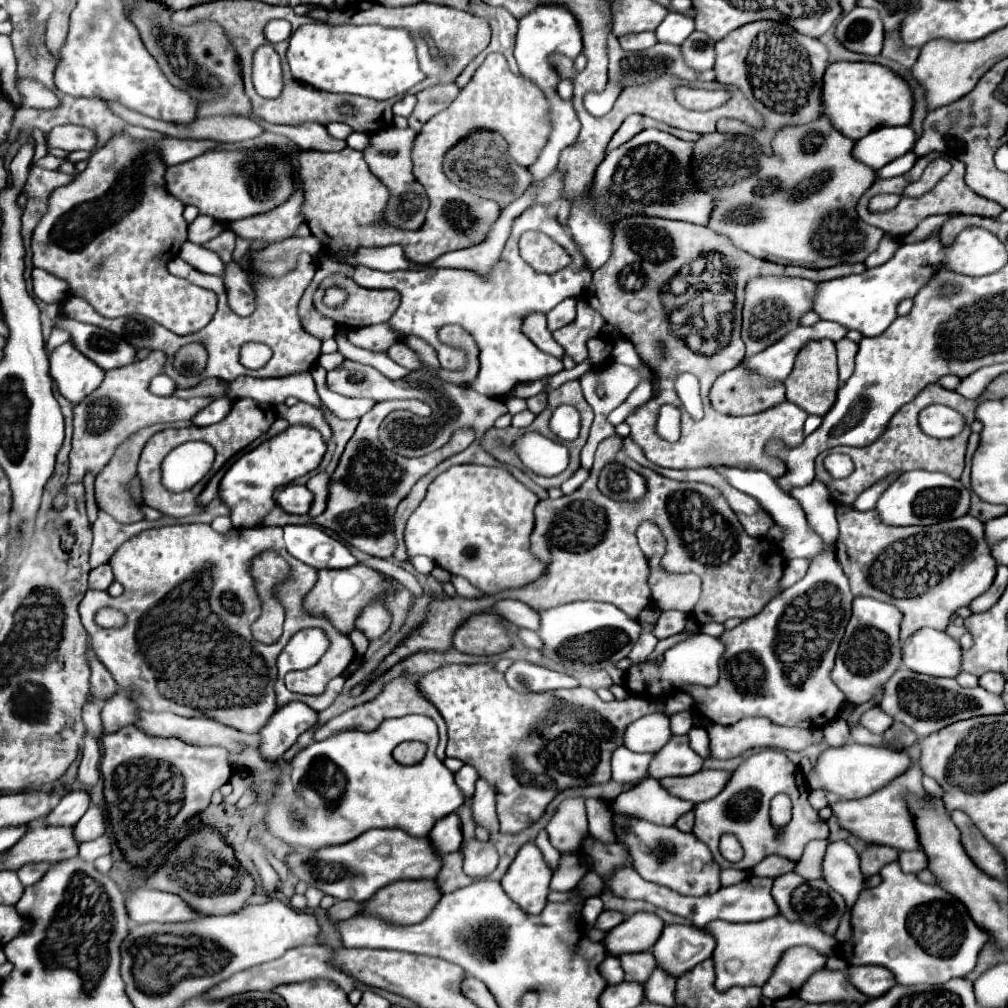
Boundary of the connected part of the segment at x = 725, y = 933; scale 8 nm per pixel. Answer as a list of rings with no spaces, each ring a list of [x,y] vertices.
[[[775,915],[773,919],[757,921],[757,923],[729,923],[729,921],[711,921],[705,931],[709,931],[717,947],[713,951],[713,963],[715,963],[715,989],[727,991],[735,985],[763,985],[765,979],[769,979],[773,967],[777,965],[777,959],[781,953],[793,945],[811,945],[823,955],[833,955],[837,941],[823,931],[817,931],[817,927],[805,927],[805,923],[791,923],[783,915]]]

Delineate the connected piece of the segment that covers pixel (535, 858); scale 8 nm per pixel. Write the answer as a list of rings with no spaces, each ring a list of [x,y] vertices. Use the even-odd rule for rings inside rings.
[[[535,843],[521,847],[517,859],[509,865],[507,875],[501,879],[501,887],[507,897],[517,903],[525,913],[537,915],[547,905],[551,869],[545,865],[541,851]]]

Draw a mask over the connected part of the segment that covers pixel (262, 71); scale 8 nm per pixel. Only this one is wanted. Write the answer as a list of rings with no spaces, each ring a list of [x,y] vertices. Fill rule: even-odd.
[[[261,45],[253,55],[253,85],[261,97],[279,97],[281,81],[281,61],[273,45]]]

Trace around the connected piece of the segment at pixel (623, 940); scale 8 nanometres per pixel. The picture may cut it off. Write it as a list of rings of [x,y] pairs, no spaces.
[[[637,913],[611,929],[601,943],[613,957],[619,957],[623,953],[649,951],[649,947],[657,941],[657,935],[661,935],[663,927],[665,923],[657,915]]]

